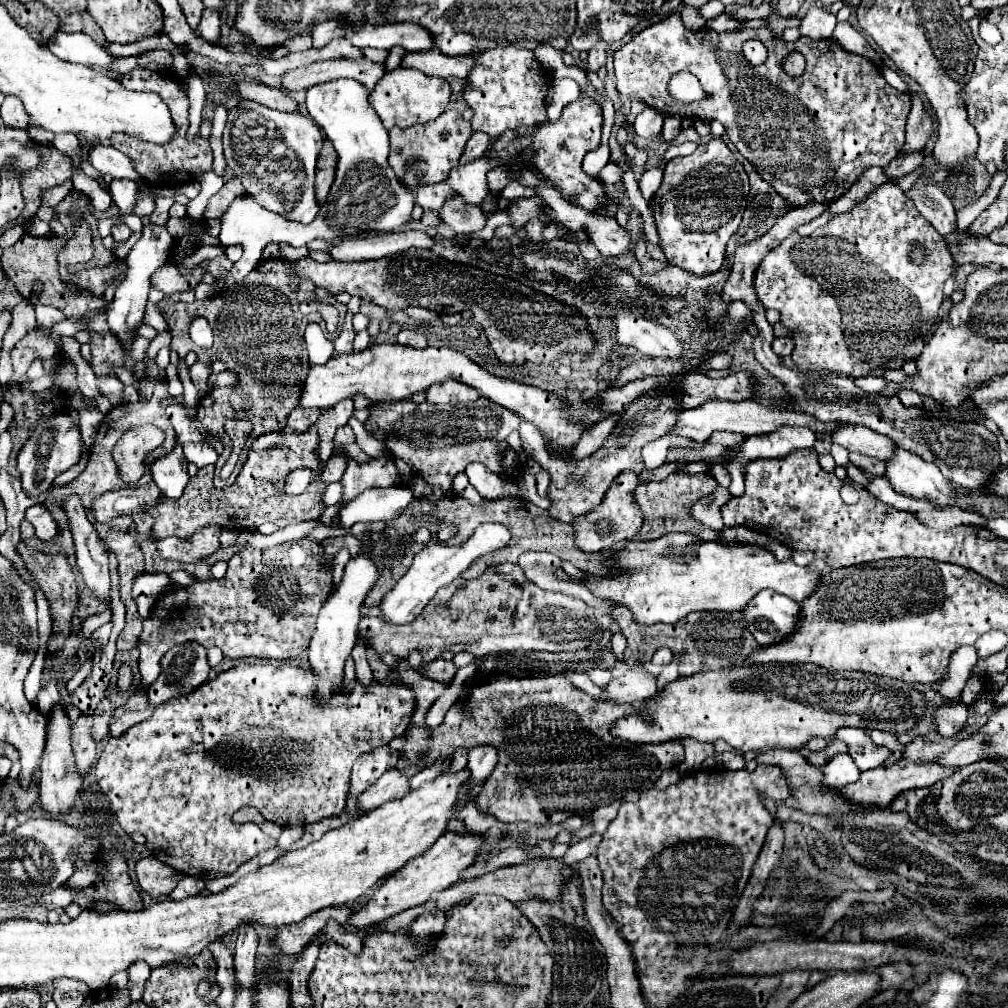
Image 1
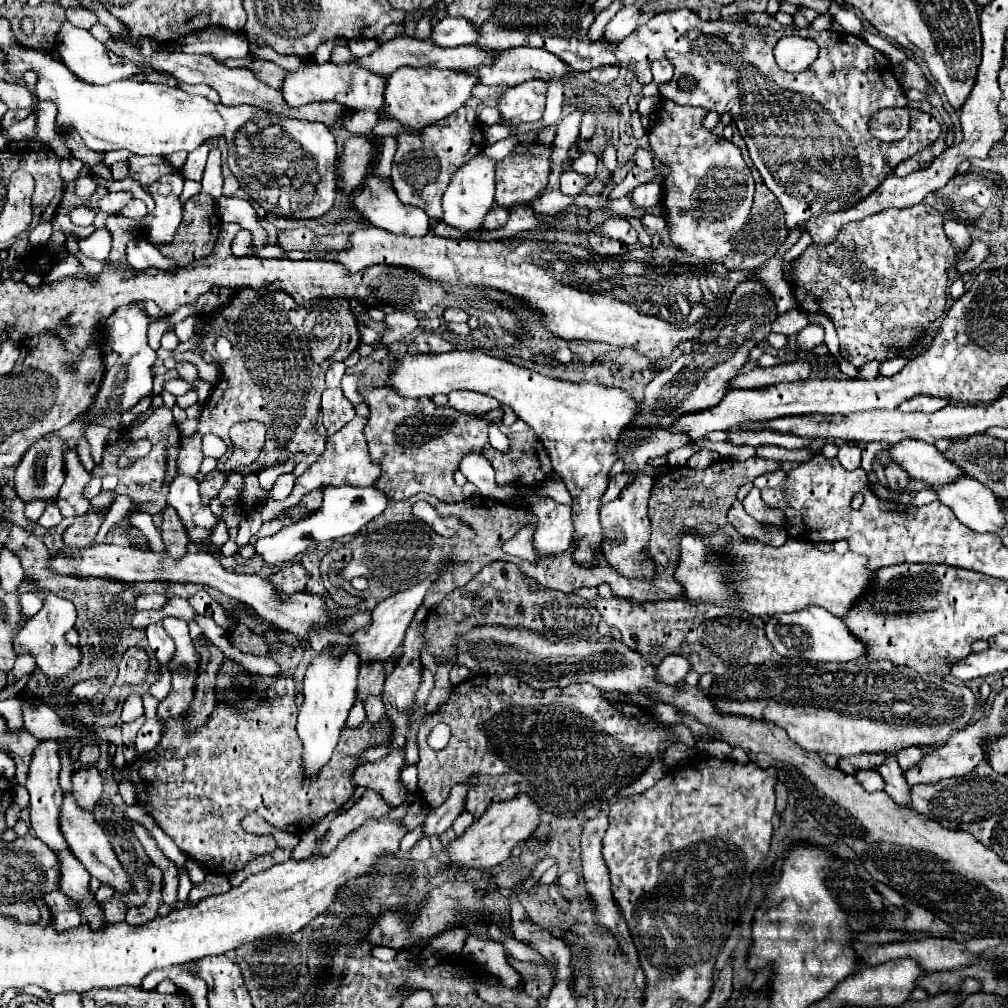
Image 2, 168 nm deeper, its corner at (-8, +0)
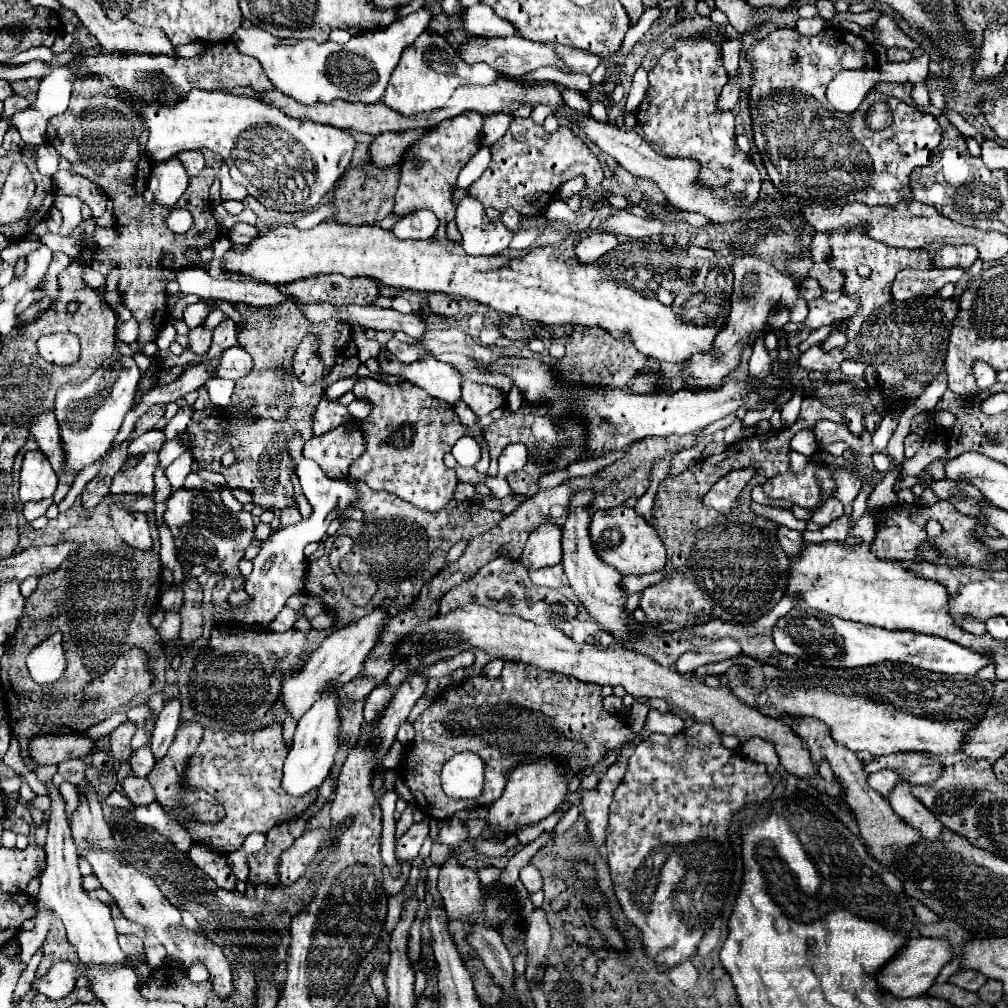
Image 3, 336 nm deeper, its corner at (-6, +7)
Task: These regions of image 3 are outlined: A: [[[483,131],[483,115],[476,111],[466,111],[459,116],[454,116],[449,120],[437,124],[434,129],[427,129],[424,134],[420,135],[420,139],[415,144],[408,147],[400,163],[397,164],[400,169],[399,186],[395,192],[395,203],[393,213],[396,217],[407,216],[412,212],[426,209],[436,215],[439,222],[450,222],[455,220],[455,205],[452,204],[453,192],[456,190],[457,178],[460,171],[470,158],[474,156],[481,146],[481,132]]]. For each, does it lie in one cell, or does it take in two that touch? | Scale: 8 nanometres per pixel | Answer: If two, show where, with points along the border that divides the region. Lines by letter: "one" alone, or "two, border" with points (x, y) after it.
A: one

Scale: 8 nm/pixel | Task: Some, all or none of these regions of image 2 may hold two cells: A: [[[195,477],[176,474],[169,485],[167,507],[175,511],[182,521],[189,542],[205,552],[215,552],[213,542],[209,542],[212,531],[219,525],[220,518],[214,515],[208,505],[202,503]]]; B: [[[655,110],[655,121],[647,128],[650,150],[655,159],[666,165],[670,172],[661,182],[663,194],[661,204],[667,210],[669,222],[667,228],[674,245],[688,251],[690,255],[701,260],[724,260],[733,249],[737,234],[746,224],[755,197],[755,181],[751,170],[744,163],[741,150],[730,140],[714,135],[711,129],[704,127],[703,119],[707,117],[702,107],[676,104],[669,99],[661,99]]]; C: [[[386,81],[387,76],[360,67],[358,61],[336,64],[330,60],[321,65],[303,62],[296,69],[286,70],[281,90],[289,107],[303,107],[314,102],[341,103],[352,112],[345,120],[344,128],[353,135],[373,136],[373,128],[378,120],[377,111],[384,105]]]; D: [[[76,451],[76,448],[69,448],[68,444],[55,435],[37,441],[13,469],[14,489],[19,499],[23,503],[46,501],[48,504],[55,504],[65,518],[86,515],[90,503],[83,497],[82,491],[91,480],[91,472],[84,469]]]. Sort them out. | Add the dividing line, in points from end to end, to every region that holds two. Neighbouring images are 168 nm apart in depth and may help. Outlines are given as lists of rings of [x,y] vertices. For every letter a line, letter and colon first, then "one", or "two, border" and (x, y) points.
A: one
B: one
C: one
D: two, border (68, 448), (61, 454), (64, 477), (57, 492), (55, 504)

